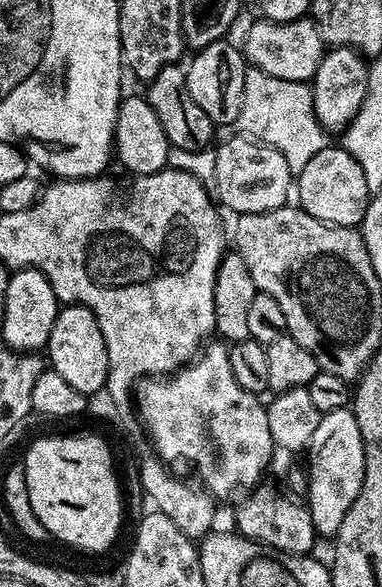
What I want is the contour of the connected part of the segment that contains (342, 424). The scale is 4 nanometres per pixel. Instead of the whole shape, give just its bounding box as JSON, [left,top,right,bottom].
[304,409,364,539]

